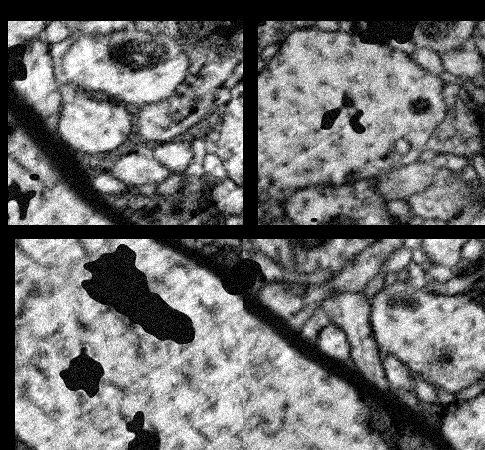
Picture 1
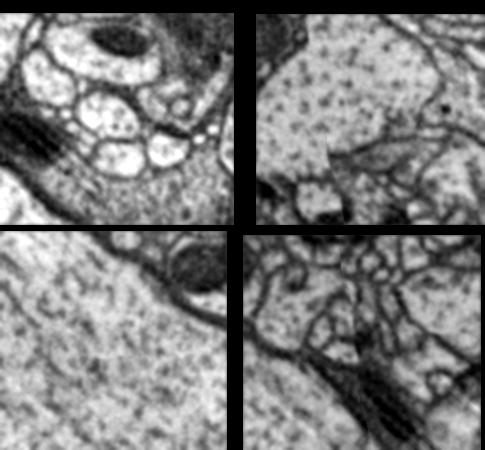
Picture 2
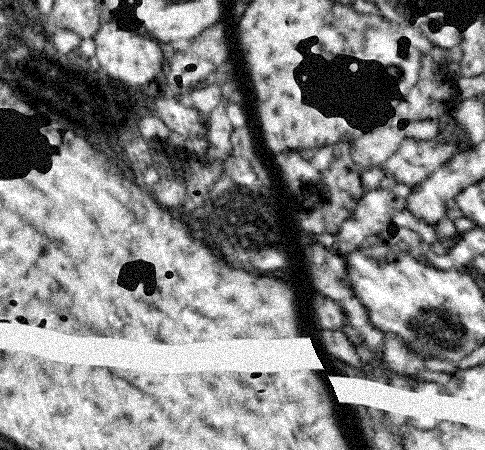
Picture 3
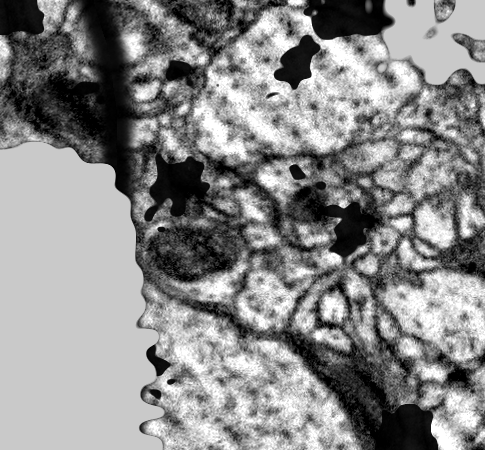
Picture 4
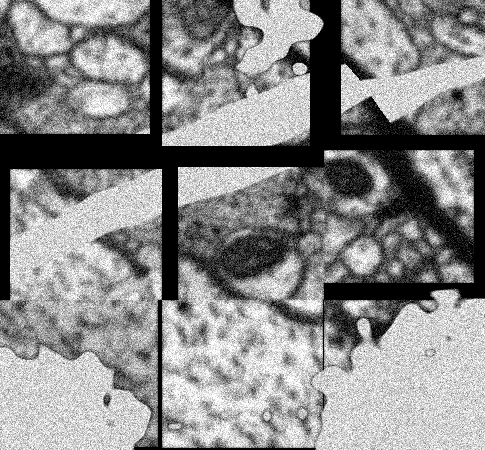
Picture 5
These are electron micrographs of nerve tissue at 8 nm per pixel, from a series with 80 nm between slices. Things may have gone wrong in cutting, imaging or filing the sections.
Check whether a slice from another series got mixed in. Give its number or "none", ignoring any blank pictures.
none

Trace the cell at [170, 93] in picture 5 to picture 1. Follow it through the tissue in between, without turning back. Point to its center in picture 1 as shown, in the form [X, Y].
[175, 155]

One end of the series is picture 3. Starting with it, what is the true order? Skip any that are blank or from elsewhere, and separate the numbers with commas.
3, 1, 4, 2, 5

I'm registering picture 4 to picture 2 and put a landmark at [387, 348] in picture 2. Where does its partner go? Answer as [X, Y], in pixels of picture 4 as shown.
[379, 353]

